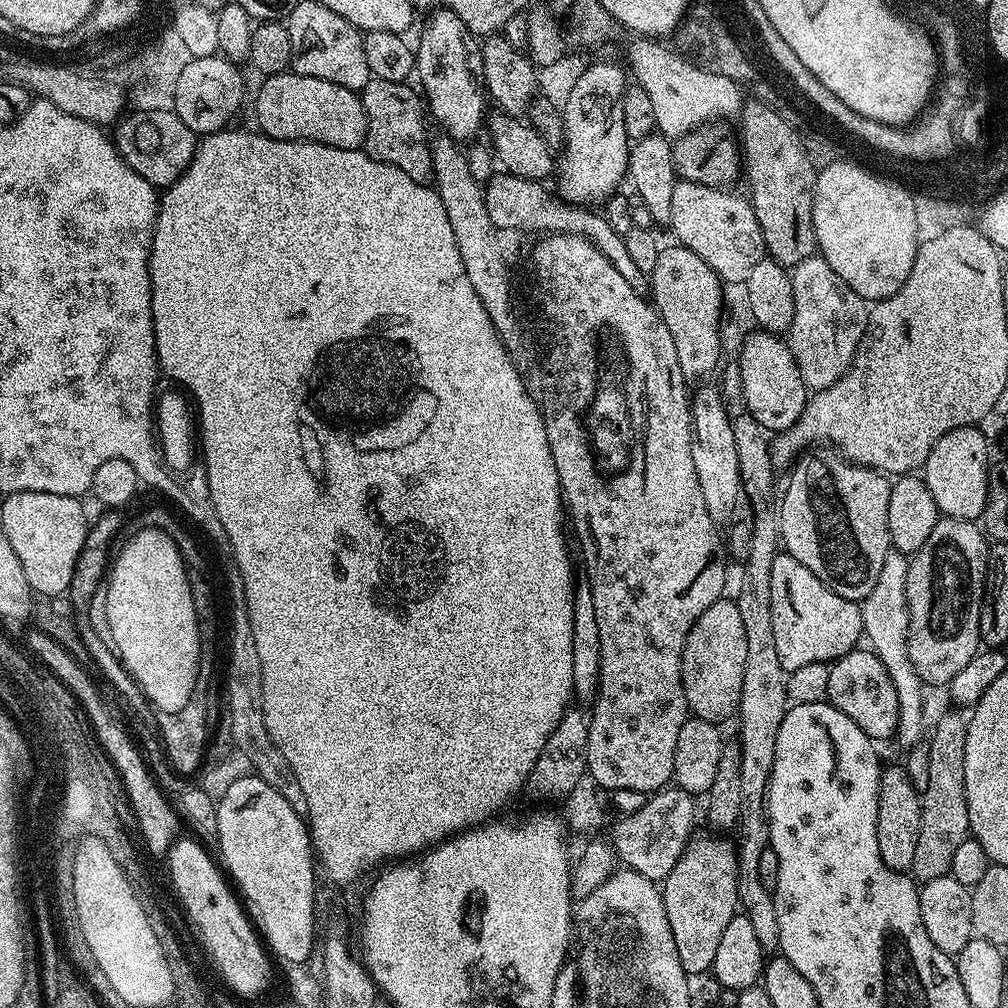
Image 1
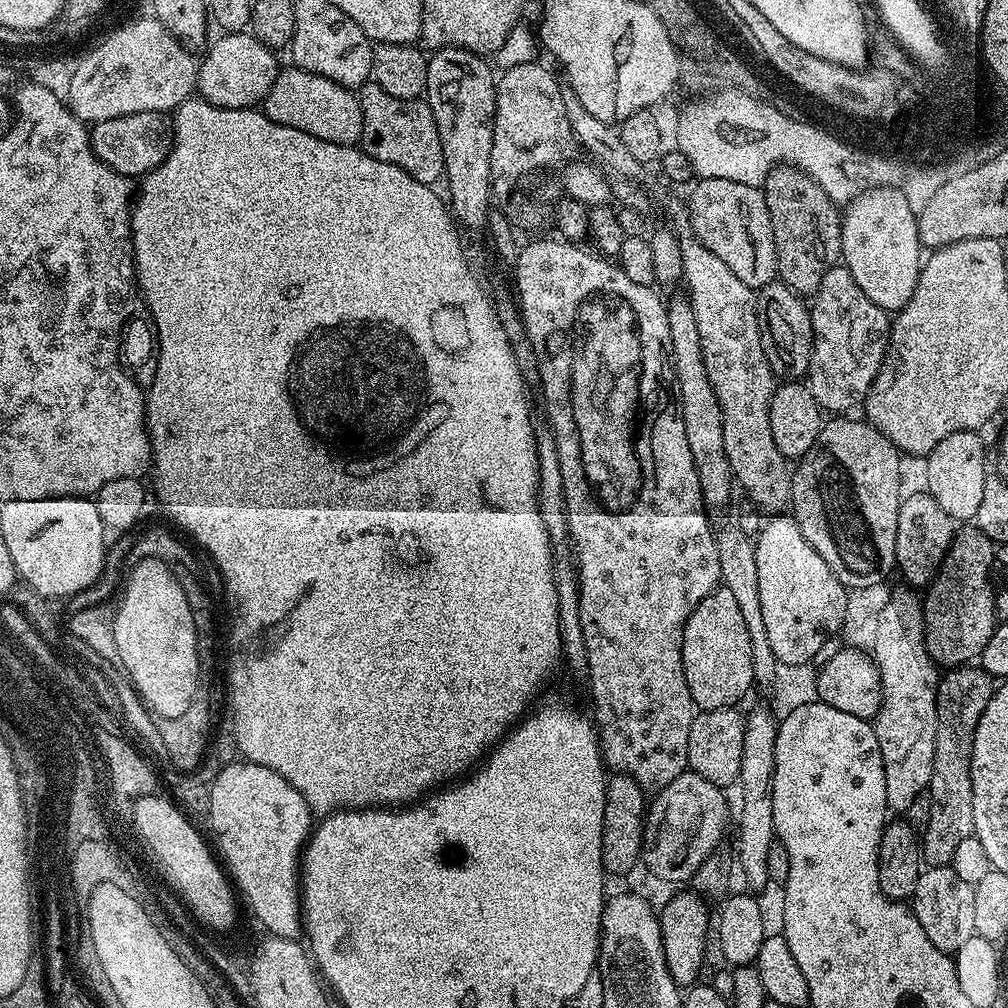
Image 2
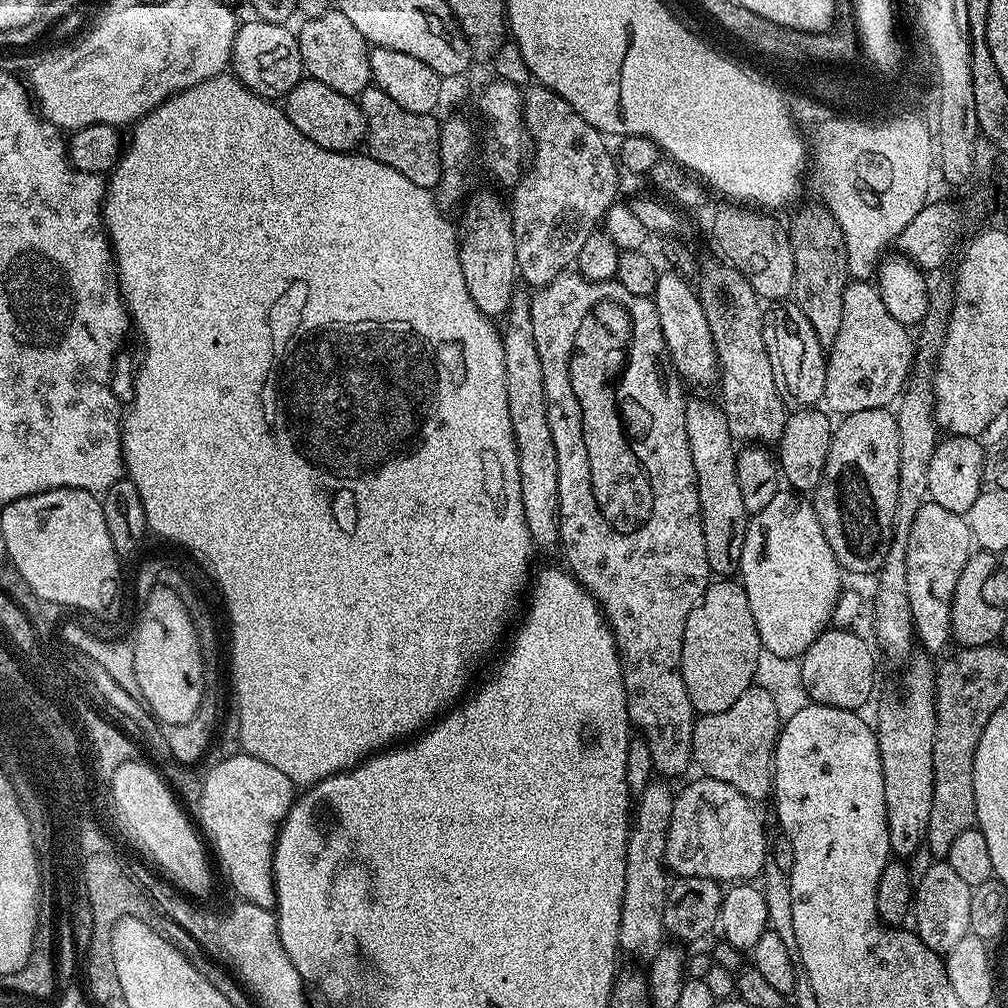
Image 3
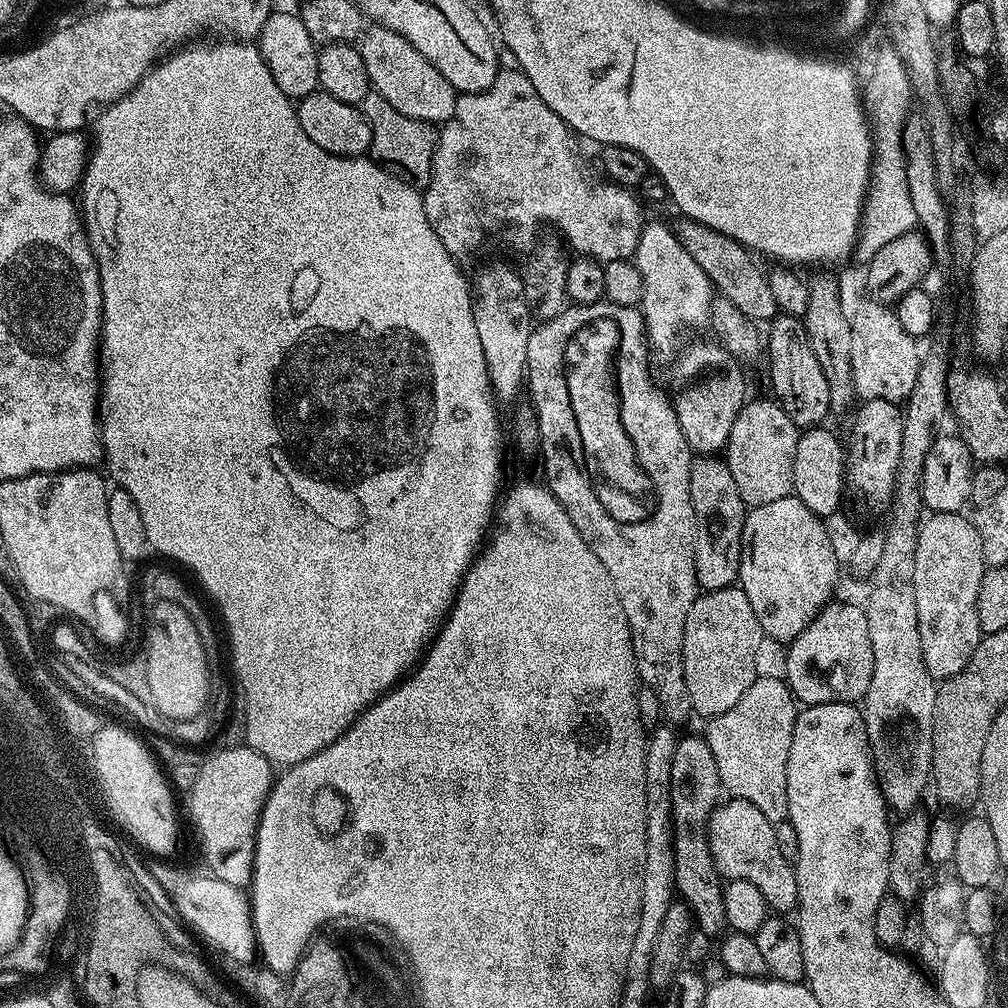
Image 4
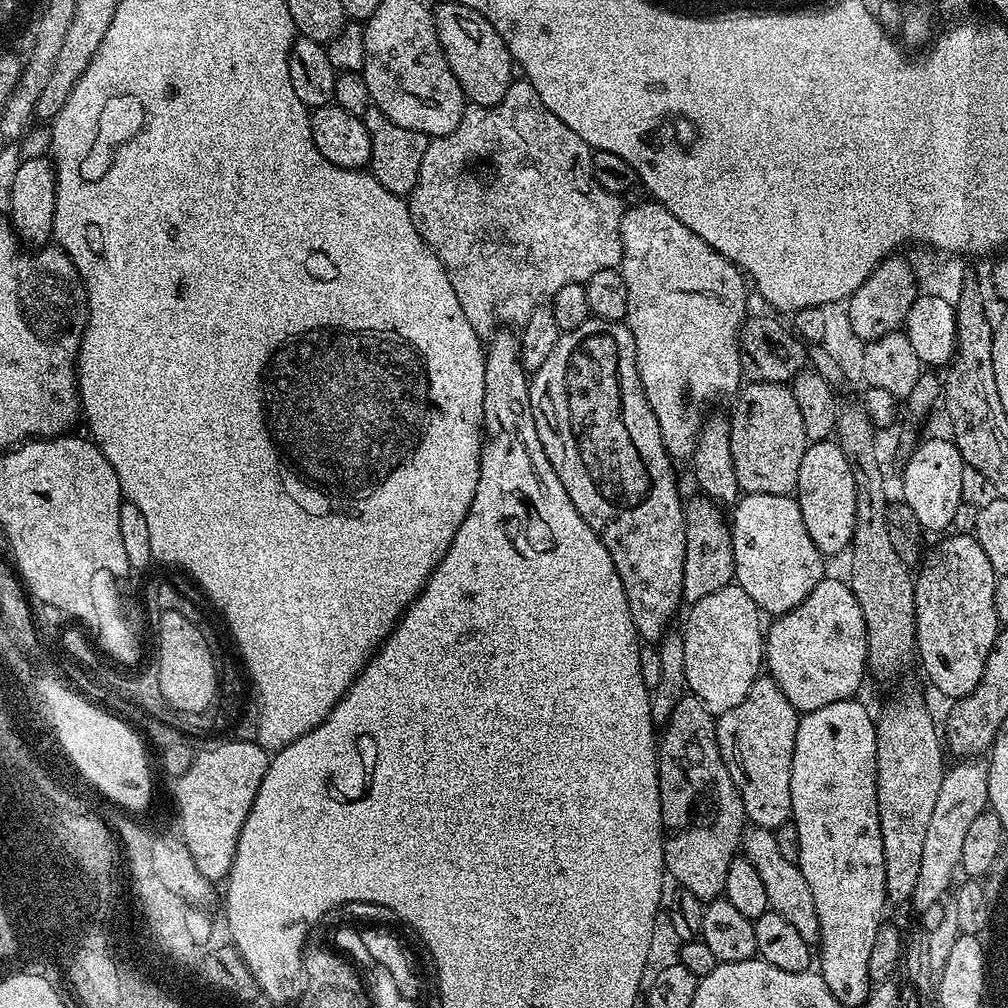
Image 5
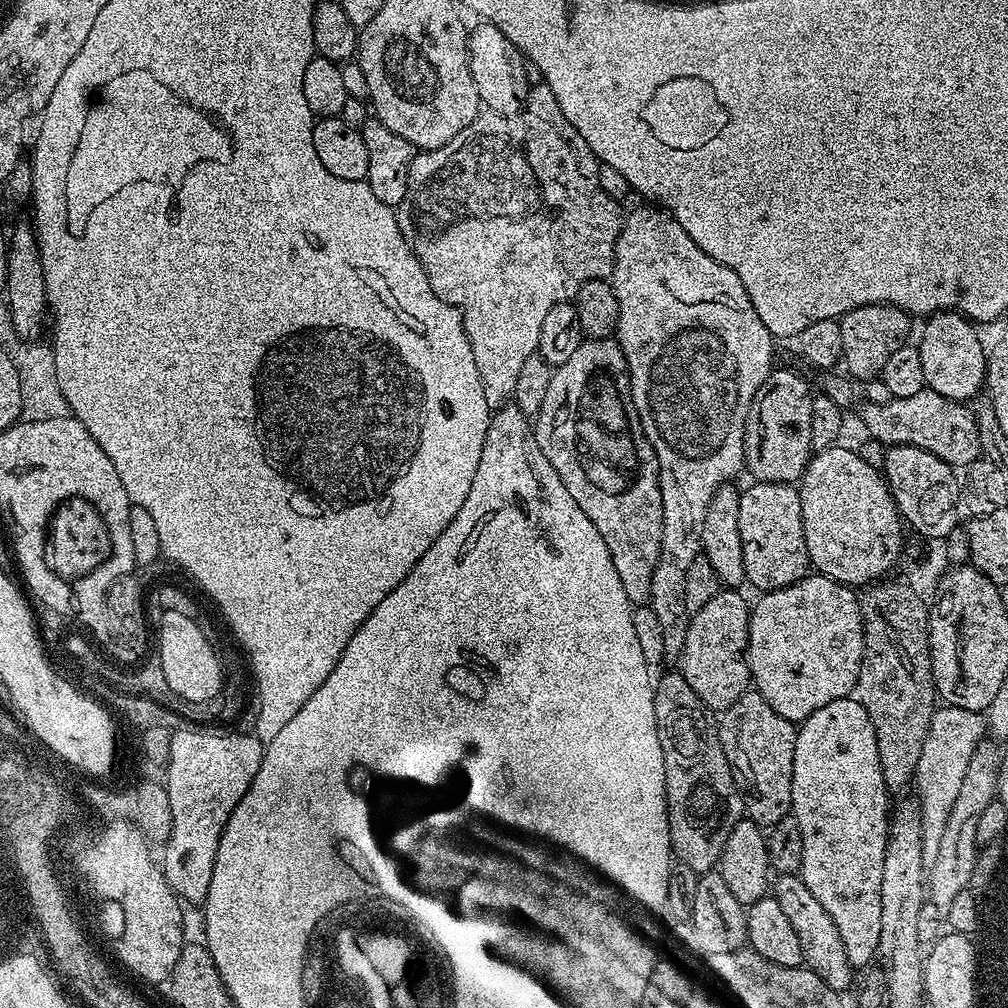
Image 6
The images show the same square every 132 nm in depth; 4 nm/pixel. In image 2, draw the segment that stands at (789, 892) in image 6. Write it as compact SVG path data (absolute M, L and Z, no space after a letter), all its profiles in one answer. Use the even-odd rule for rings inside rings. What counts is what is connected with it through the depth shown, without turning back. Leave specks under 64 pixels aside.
M691 770L655 793L656 801L646 808L642 860L658 879L672 884L691 881L698 866L719 849L716 847L723 842L728 828L728 800L724 795L725 789Z

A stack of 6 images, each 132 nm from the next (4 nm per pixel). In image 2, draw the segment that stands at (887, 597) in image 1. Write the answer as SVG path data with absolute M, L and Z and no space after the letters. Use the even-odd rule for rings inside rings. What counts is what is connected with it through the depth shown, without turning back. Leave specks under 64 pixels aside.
M908 586L904 588L893 587L889 594L889 601L882 609L881 618L878 620L878 631L875 633L874 644L871 648L870 655L876 662L876 669L880 675L880 709L874 717L874 727L876 737L878 738L878 750L882 754L882 766L884 767L884 777L886 778L886 802L889 809L896 814L904 814L908 807L915 802L916 799L925 795L928 783L932 777L934 770L934 734L936 733L936 691L940 685L941 673L938 671L938 665L928 653L928 647L924 641L924 606L919 595L915 596L913 589Z

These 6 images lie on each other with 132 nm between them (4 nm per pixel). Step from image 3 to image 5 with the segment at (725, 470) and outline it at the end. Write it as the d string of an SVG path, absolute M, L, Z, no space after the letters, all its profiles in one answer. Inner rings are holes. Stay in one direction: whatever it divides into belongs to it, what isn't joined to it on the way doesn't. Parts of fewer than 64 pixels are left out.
M696 494L684 505L686 526L686 554L684 555L684 577L682 578L683 599L689 605L698 603L706 594L722 590L733 583L736 575L732 530L726 519L726 512L717 501L709 500L703 494Z

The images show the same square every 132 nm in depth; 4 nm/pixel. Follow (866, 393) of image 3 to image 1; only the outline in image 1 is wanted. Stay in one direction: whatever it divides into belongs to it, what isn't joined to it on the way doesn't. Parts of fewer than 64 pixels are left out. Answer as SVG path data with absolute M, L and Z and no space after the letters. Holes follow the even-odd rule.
M817 254L798 262L791 269L792 289L794 290L794 322L786 339L788 347L791 348L798 370L804 379L804 387L812 392L821 392L823 388L834 386L852 366L852 359L858 350L858 346L864 337L864 331L868 325L869 305L824 260L823 256Z

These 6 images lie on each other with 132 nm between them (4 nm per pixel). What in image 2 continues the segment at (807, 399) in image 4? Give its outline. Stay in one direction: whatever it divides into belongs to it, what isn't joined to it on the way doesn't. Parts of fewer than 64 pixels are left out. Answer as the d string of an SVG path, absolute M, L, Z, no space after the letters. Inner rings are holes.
M782 283L765 284L755 293L758 330L762 338L762 350L773 373L780 378L800 378L808 371L808 359L812 357L812 314L807 303Z

